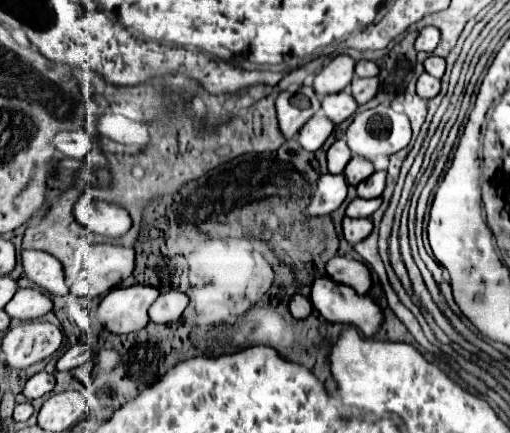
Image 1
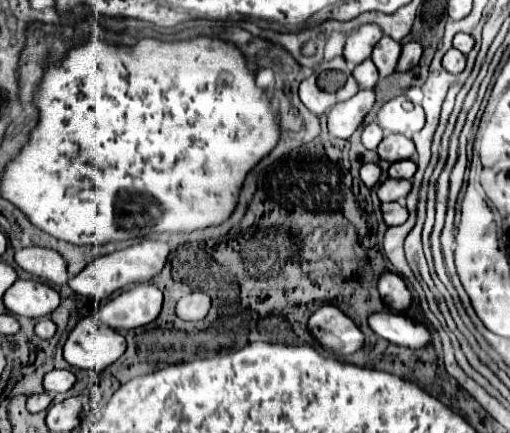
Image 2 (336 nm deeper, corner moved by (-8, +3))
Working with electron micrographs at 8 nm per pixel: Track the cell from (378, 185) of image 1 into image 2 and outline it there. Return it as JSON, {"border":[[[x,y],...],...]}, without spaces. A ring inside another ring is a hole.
{"border":[[[405,159],[405,161],[391,163],[389,177],[393,177],[393,179],[411,179],[415,175],[415,171],[417,171],[417,165],[413,161]]]}

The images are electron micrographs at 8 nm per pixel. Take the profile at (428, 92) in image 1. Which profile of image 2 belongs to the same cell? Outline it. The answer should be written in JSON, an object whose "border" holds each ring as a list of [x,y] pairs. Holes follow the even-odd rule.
{"border":[[[449,49],[443,57],[443,67],[451,73],[451,75],[459,75],[465,69],[465,55],[457,49]]]}

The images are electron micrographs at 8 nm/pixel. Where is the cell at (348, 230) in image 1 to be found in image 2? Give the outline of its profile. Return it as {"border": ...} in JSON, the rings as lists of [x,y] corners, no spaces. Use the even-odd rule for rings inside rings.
{"border":[[[383,203],[381,213],[385,225],[401,225],[407,219],[407,209],[401,203]]]}

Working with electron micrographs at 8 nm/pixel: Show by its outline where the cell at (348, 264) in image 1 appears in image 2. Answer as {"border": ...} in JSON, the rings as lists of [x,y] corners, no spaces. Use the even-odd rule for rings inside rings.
{"border":[[[383,271],[381,275],[377,275],[377,291],[389,309],[401,311],[411,303],[411,291],[397,273]]]}

